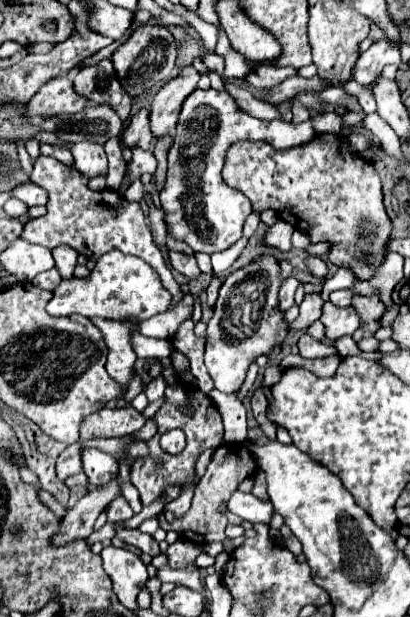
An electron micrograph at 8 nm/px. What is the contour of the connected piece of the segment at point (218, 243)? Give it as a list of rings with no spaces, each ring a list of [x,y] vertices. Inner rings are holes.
[[[196,88],[182,104],[176,136],[168,150],[166,182],[160,190],[168,232],[176,240],[186,242],[194,252],[214,254],[232,246],[242,236],[242,226],[252,212],[252,204],[240,190],[232,190],[222,180],[226,150],[240,140],[266,141],[281,150],[306,144],[314,136],[310,120],[298,126],[282,120],[260,120],[246,114],[228,92]]]

